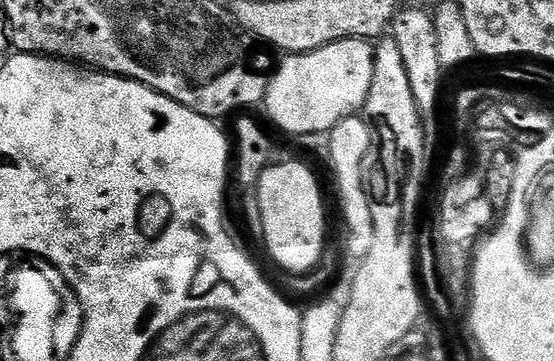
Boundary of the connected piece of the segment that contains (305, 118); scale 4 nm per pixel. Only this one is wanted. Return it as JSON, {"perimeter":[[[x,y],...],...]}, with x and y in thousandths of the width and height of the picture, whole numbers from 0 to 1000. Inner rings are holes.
{"perimeter":[[[617,111],[594,127],[579,127],[563,144],[542,155],[518,155],[513,177],[487,213],[482,235],[478,302],[482,321],[511,366],[527,366],[532,377],[561,377],[567,366],[596,368],[608,338],[626,321],[643,319],[662,280],[666,238],[673,238],[673,172],[677,136],[659,111]]]}

